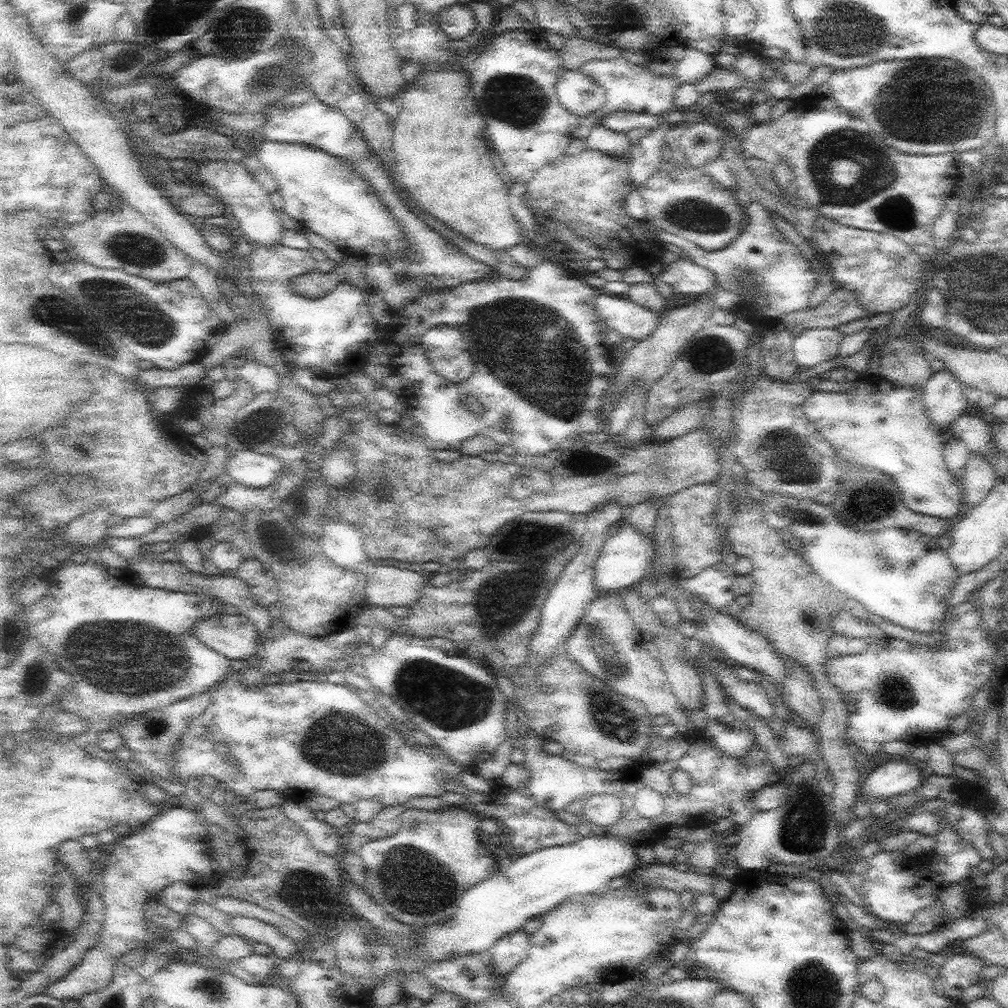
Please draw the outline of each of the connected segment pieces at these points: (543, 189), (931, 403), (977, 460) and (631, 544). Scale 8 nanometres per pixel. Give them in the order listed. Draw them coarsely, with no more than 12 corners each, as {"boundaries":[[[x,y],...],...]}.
{"boundaries":[[[586,149],[530,179],[525,201],[634,265],[659,262],[662,231],[628,216],[631,158]],[[946,368],[923,388],[942,432],[970,409],[964,384]],[[971,454],[960,480],[962,516],[986,497],[998,481],[986,455]],[[623,519],[594,563],[598,594],[619,594],[650,570],[655,539]]]}

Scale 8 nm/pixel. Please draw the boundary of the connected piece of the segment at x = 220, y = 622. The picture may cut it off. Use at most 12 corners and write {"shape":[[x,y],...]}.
{"shape":[[213,614],[194,636],[232,660],[256,660],[261,640],[245,614]]}

